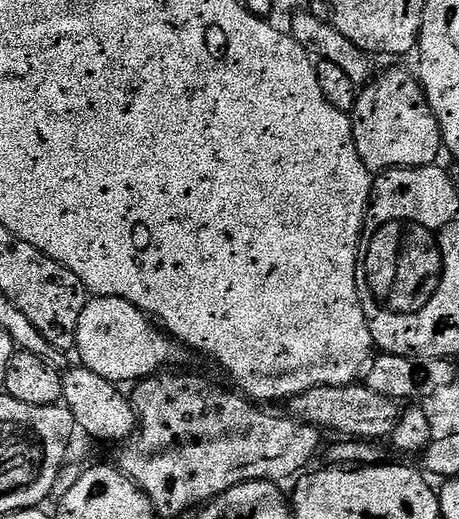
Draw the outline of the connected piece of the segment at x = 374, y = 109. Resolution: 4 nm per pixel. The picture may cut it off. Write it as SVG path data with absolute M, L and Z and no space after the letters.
M392 68L375 77L372 83L359 89L356 104L350 113L354 130L354 146L358 146L358 158L373 174L388 168L431 168L442 156L442 137L438 118L430 106L419 79L400 68Z

